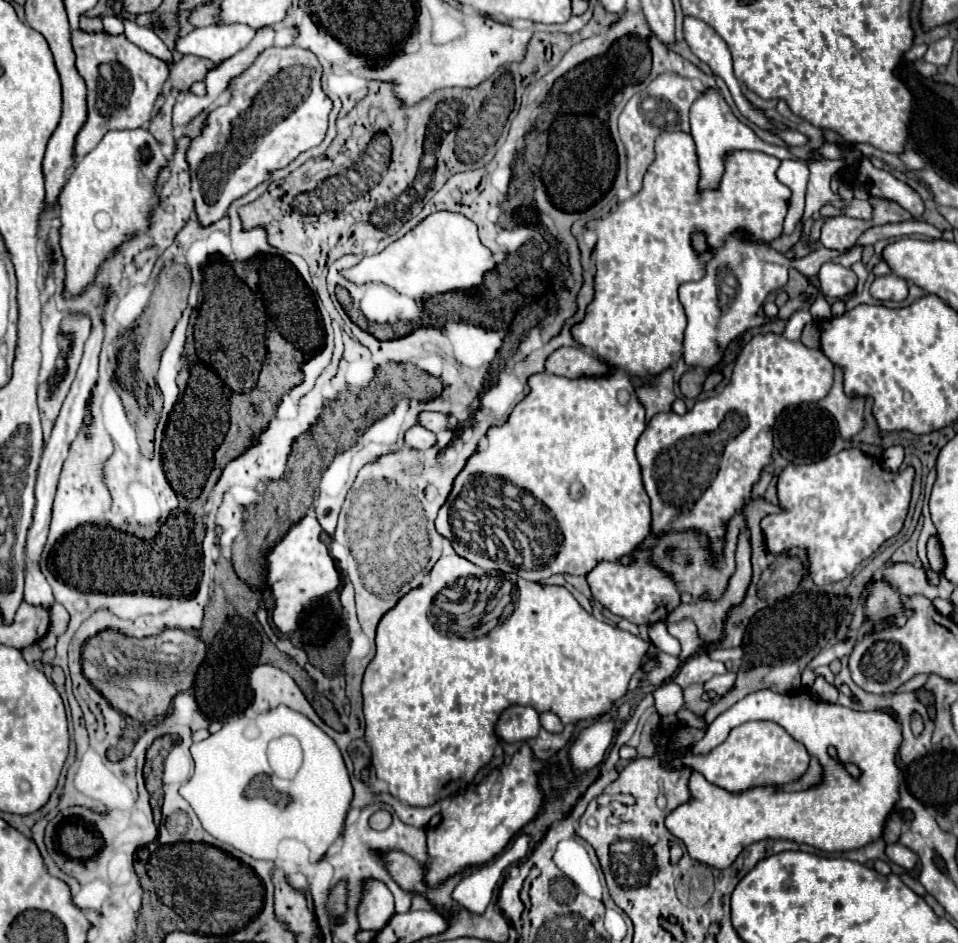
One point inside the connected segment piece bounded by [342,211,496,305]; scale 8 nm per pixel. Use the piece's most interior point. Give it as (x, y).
(443, 254)

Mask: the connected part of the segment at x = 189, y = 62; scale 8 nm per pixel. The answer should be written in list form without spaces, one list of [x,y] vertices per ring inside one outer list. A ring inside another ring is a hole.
[[[184,55],[182,61],[172,65],[168,85],[172,89],[186,91],[186,89],[190,89],[190,85],[194,81],[204,81],[206,73],[214,67],[218,67],[218,63],[214,63],[210,59],[202,59],[202,57],[196,57],[196,55]]]

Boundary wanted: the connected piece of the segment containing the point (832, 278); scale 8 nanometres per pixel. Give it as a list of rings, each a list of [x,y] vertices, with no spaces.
[[[824,263],[818,273],[818,279],[822,293],[832,299],[842,299],[852,295],[858,283],[858,277],[854,275],[852,269],[846,269],[836,263]]]

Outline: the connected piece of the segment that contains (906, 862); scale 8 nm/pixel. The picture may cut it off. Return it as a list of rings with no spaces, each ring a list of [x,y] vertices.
[[[892,843],[892,845],[888,845],[886,855],[888,855],[890,861],[898,863],[900,867],[904,867],[904,869],[908,869],[908,871],[916,865],[916,855],[914,855],[908,847],[904,847],[904,845],[900,845],[900,843]]]

